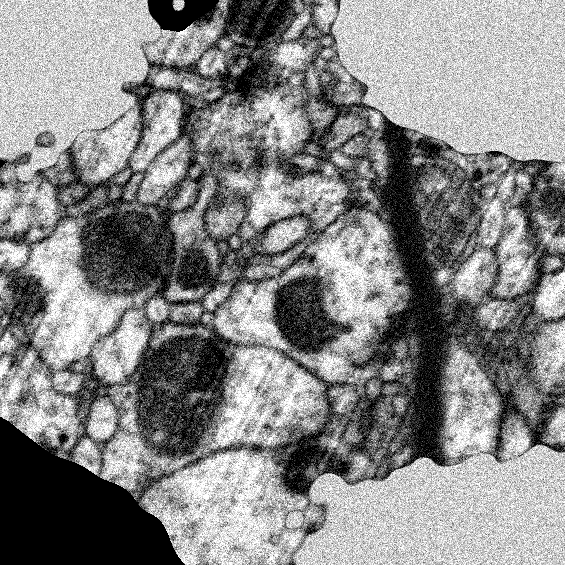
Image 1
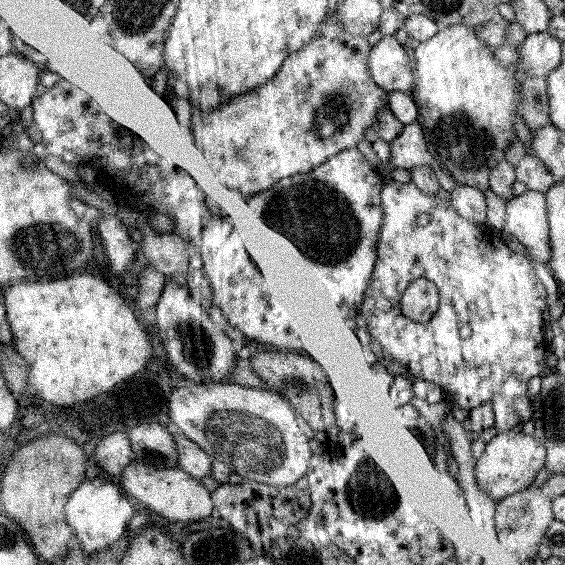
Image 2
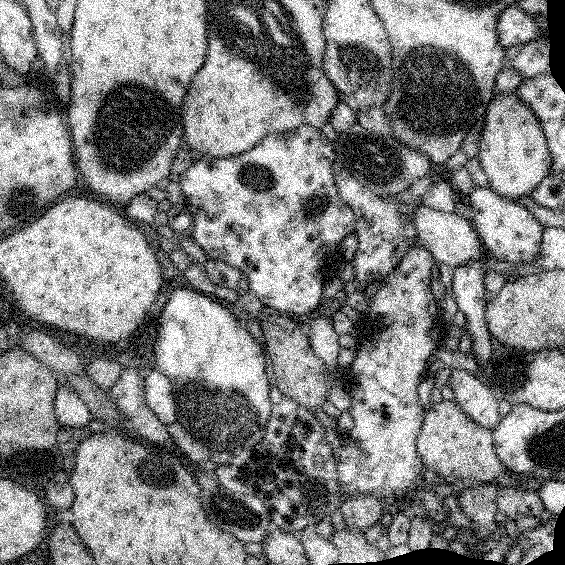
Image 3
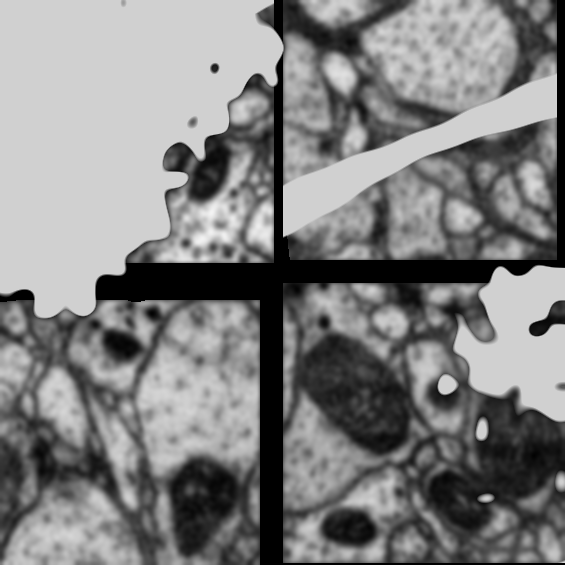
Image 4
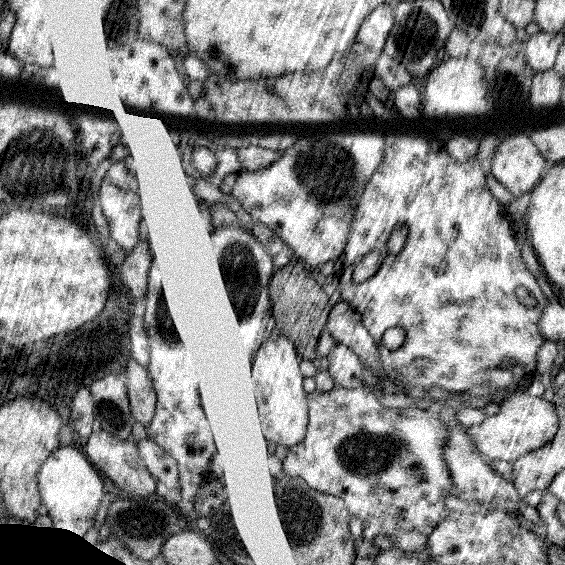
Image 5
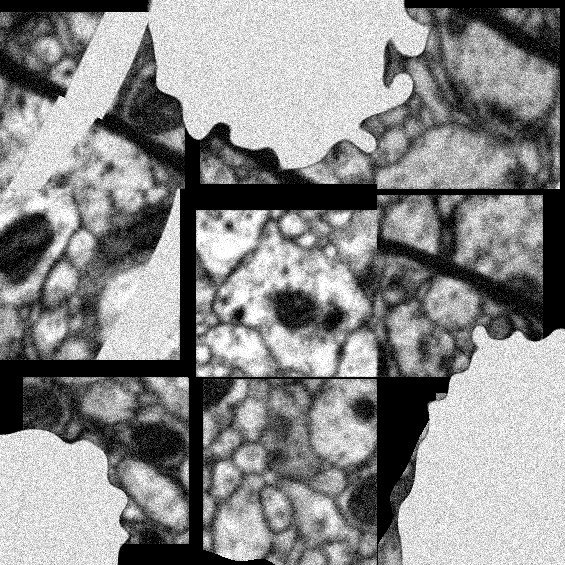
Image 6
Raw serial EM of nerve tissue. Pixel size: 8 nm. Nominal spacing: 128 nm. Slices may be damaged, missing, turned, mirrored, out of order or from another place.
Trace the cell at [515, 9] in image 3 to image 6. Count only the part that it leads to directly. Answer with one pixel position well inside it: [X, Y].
[250, 419]

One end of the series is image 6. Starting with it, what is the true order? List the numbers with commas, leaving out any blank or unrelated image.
6, 5, 2, 1, 4, 3

